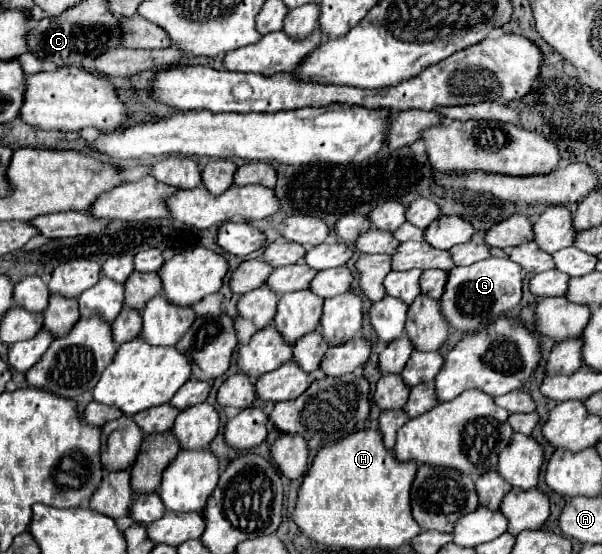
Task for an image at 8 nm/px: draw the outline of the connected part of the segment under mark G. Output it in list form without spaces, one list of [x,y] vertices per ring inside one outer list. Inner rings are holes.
[[[486,258],[472,266],[456,266],[448,272],[446,292],[440,298],[442,314],[446,316],[450,328],[462,332],[484,330],[498,316],[504,316],[512,310],[522,298],[522,268],[510,258]]]

